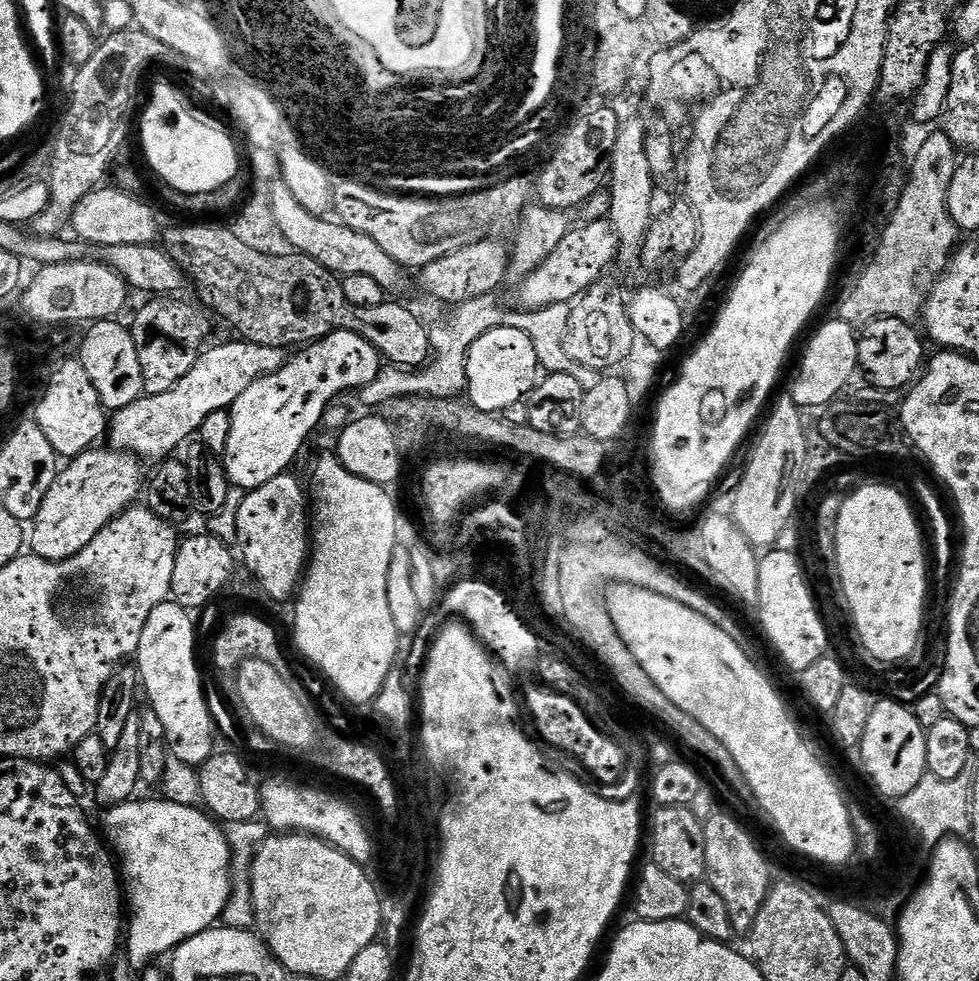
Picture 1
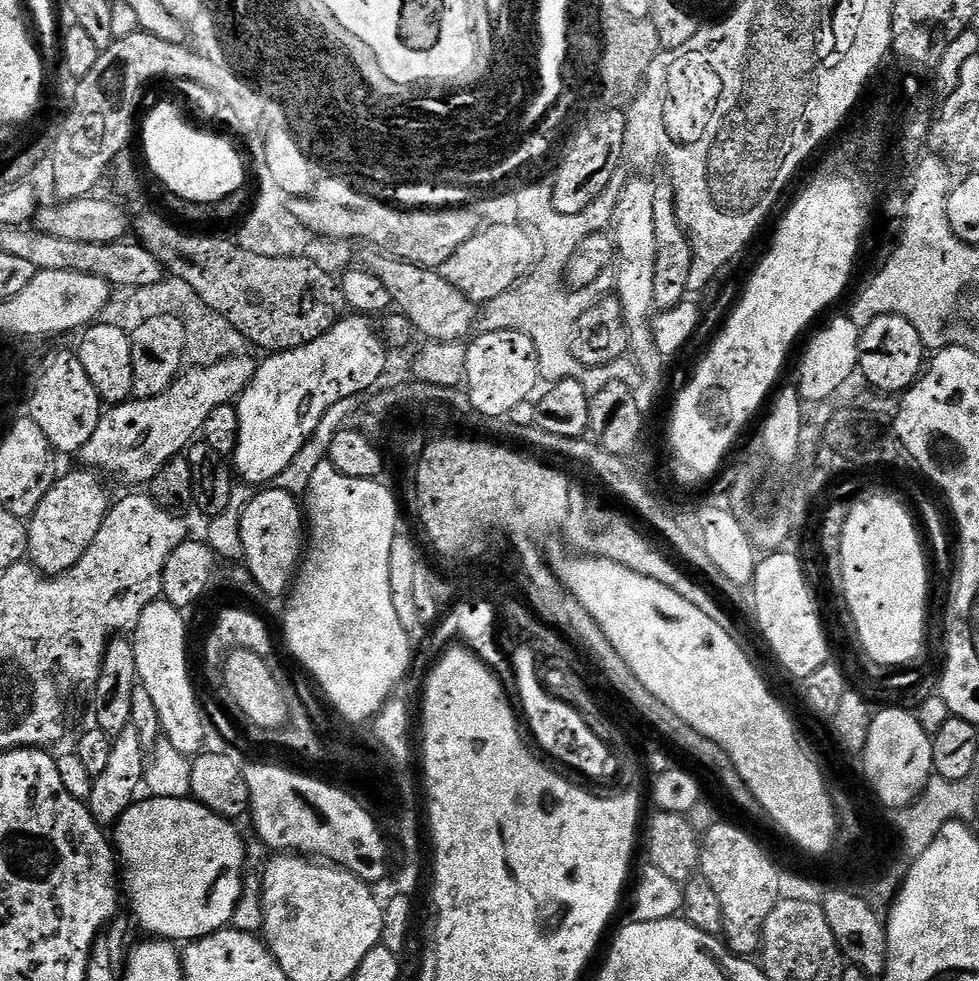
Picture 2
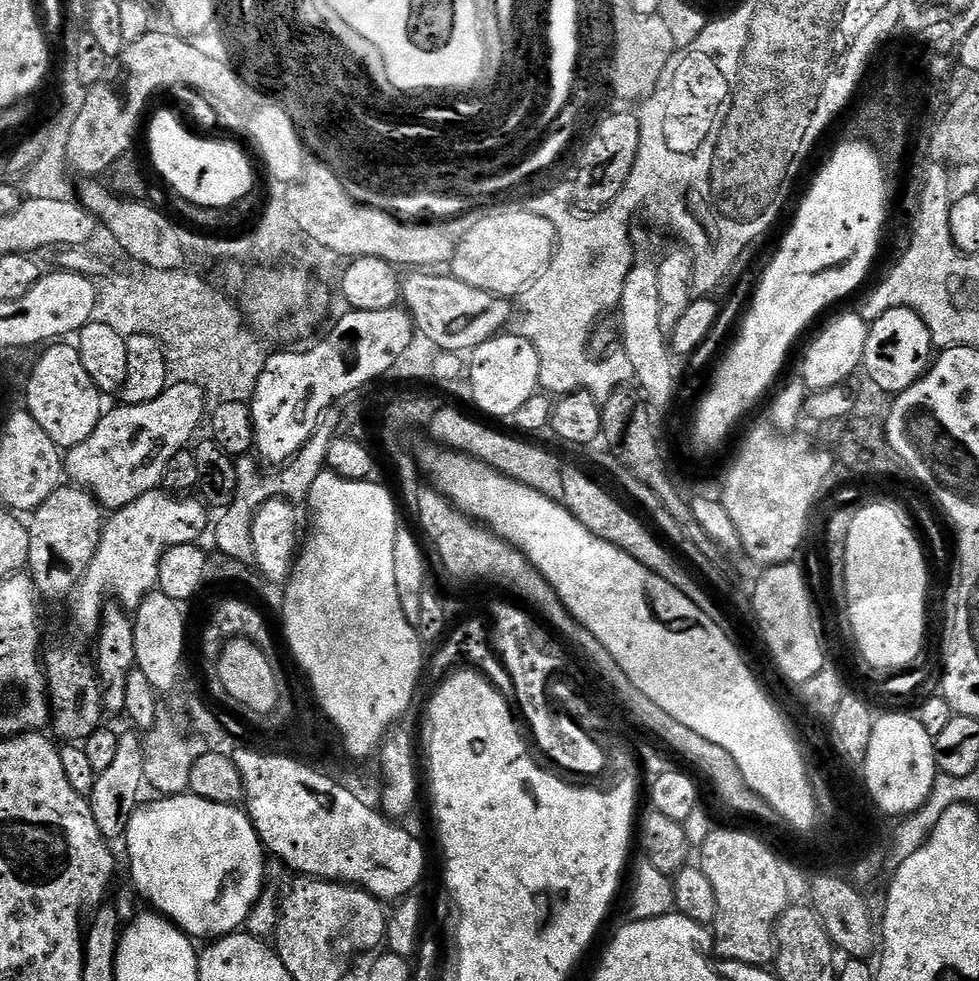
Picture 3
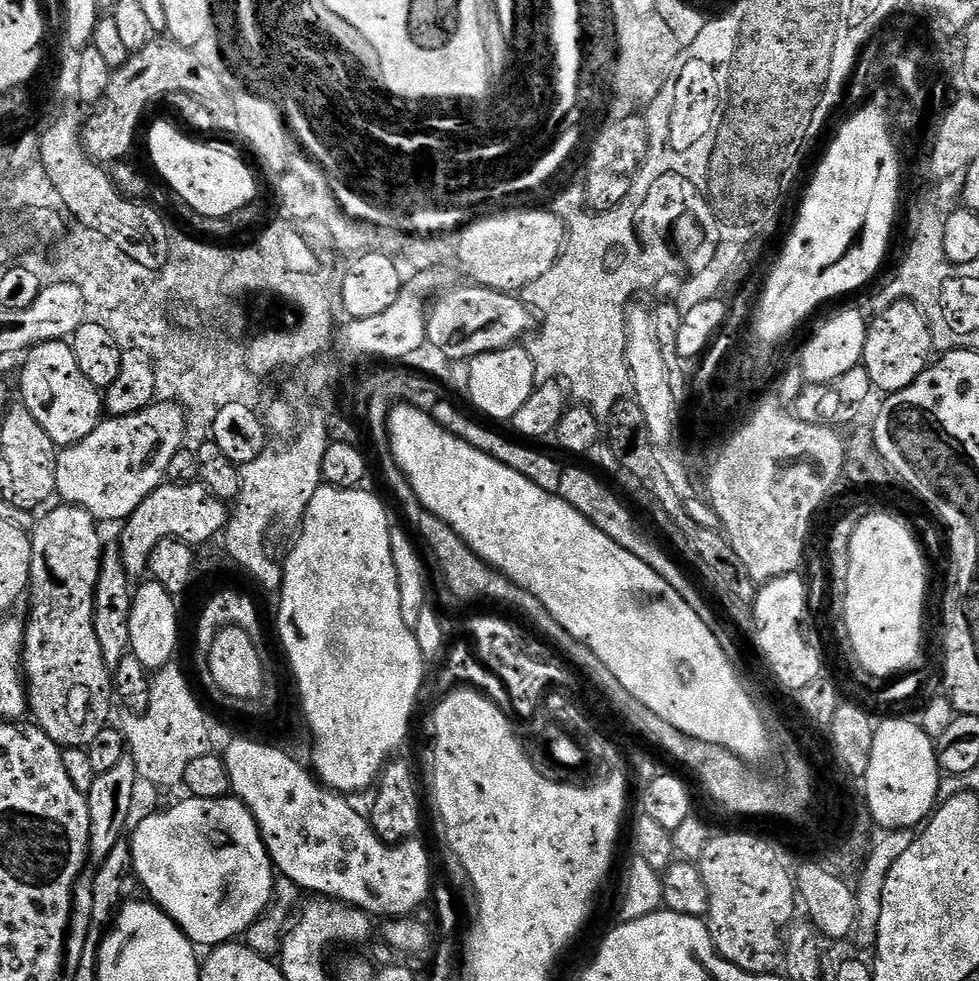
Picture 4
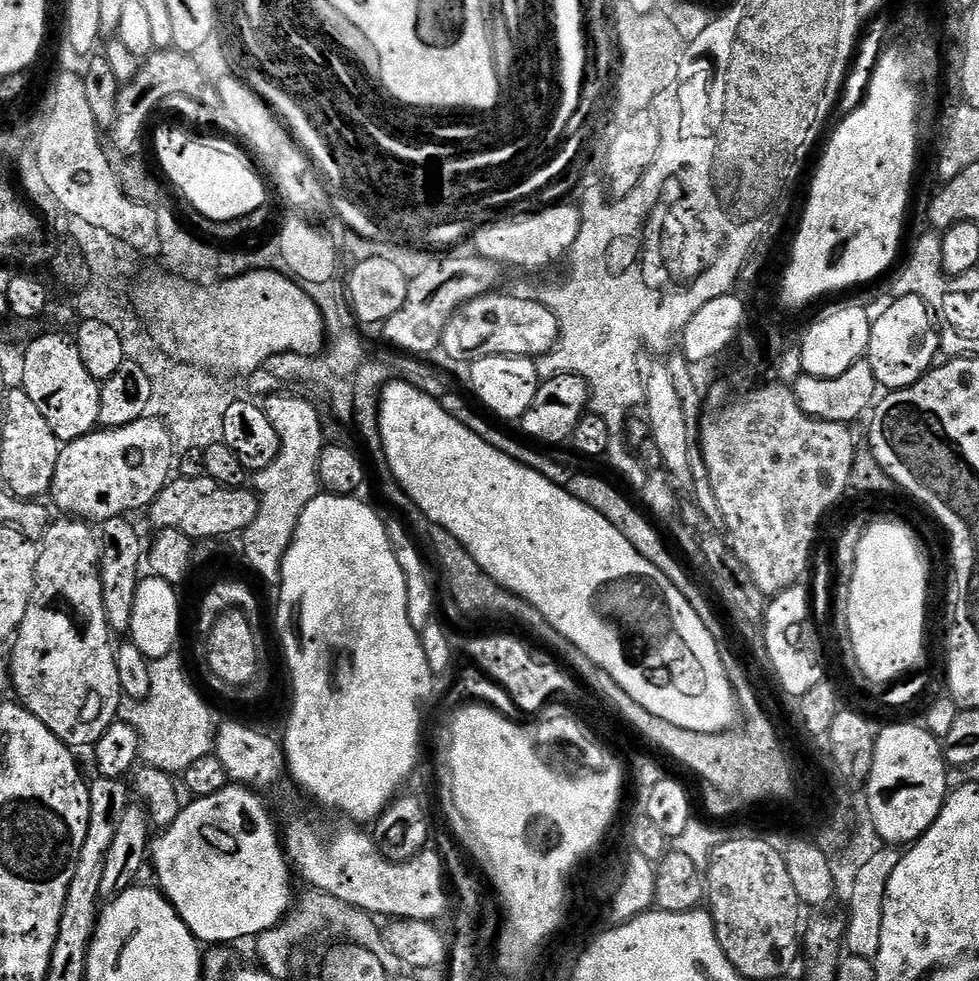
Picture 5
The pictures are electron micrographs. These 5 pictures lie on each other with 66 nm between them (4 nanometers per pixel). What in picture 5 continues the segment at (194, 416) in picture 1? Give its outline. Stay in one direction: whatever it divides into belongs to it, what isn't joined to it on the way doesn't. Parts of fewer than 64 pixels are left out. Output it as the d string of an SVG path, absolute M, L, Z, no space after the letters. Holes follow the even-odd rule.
M145 418L130 422L125 428L93 430L61 447L50 500L64 511L61 513L65 517L103 522L115 516L128 516L139 508L147 509L169 484L171 472L174 445L163 420Z

